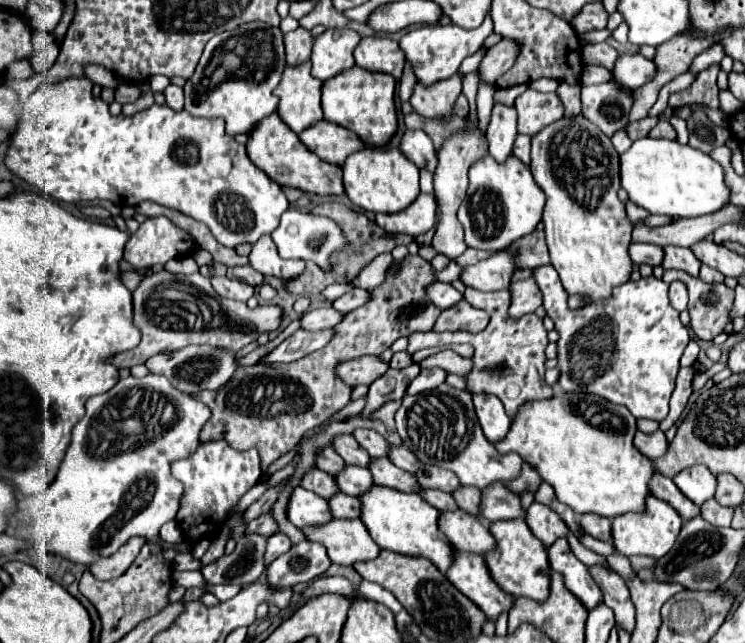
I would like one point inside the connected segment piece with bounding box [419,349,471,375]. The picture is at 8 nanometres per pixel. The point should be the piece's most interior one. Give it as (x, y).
(451, 362)

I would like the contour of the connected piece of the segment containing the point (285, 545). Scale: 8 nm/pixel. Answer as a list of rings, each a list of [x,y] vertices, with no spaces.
[[[277,531],[275,535],[271,535],[267,539],[267,551],[265,551],[265,563],[271,563],[273,559],[277,559],[279,555],[287,553],[291,549],[293,543],[289,543],[287,535],[281,535],[281,531]]]

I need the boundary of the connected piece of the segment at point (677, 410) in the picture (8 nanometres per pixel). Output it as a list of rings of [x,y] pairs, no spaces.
[[[691,367],[689,369],[679,369],[677,383],[675,383],[675,391],[673,391],[673,397],[671,397],[671,411],[659,423],[659,429],[661,431],[667,431],[681,417],[685,405],[687,405],[687,399],[691,397],[691,379],[693,379],[693,375],[695,375],[695,371]]]

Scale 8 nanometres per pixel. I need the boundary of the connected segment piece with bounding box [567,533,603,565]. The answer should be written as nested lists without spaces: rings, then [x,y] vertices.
[[[569,533],[567,535],[567,539],[569,539],[569,545],[571,545],[571,551],[585,563],[585,565],[593,565],[593,563],[601,563],[601,555],[597,555],[597,553],[593,553],[591,549],[587,549],[587,547],[583,547],[581,543],[579,543],[579,539],[573,535],[573,533]]]

